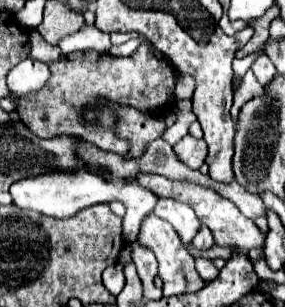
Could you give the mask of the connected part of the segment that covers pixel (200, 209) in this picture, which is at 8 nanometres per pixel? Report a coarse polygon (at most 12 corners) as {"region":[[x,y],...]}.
{"region":[[156,173],[136,181],[190,205],[216,245],[248,251],[264,235],[212,189]]}

